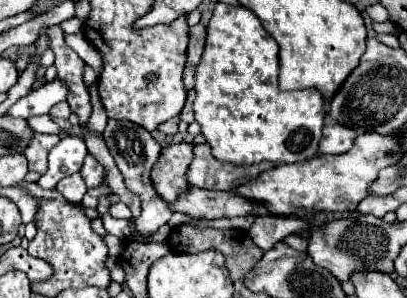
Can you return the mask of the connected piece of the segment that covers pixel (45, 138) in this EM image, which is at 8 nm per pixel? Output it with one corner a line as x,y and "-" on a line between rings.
35,135
29,143
29,147
25,149
25,157
29,163
29,171
37,171
37,173
47,173
47,155
49,151
59,143
59,135

